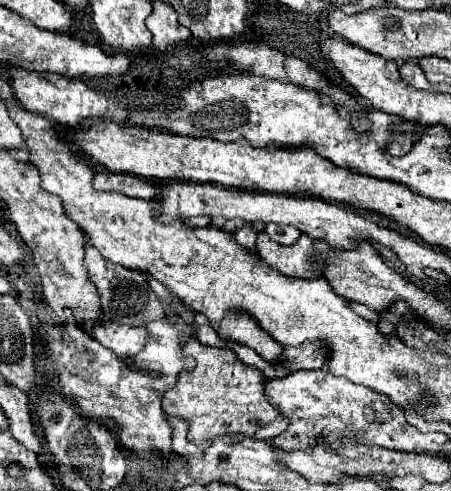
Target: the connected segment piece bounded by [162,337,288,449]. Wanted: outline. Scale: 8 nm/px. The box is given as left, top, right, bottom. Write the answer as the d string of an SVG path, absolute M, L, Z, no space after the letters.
M196 337L184 345L183 354L194 357L197 365L188 373L180 373L176 385L162 399L162 407L166 413L188 421L188 439L194 445L206 449L214 437L226 433L242 433L266 441L284 433L288 419L264 395L262 371L238 361L230 347L204 345Z

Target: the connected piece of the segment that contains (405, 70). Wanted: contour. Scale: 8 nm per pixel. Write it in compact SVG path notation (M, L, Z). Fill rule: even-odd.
M410 59L400 67L400 79L418 91L430 91L430 83L424 79L422 69L418 67L418 59Z

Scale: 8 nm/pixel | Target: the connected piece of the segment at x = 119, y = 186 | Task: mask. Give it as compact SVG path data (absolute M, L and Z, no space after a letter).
M98 173L96 179L94 179L94 187L98 191L120 191L120 193L126 193L130 197L140 197L140 199L156 199L158 195L158 189L144 181L142 177L136 177L132 173Z

